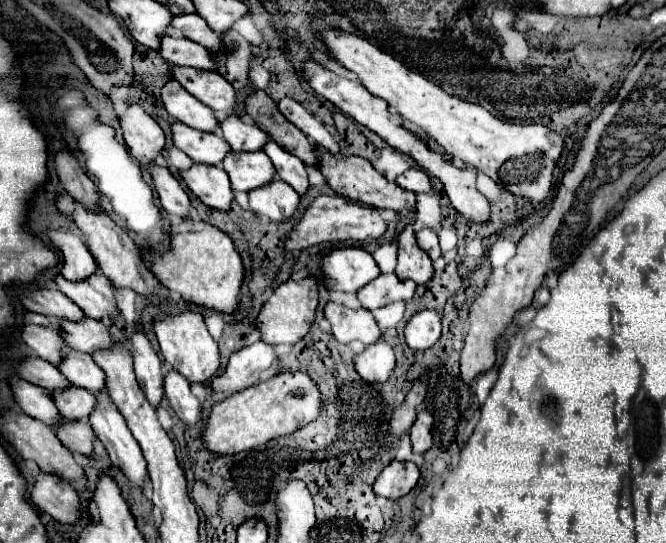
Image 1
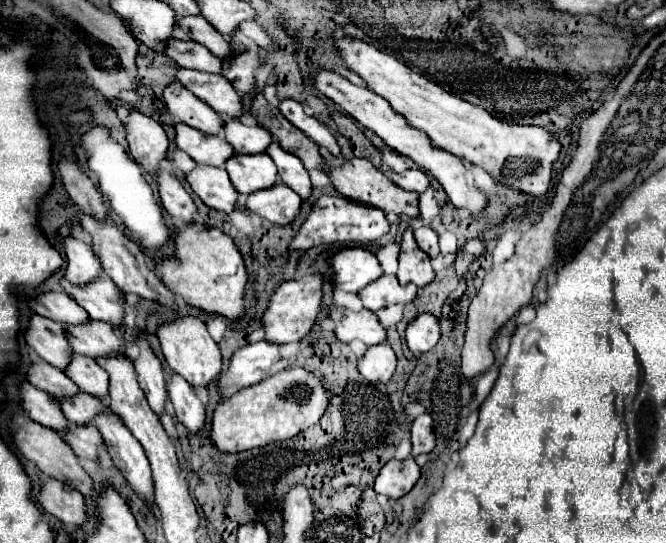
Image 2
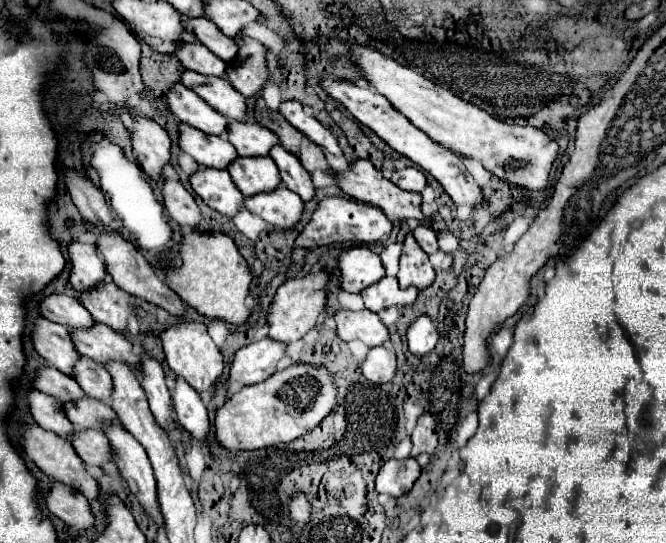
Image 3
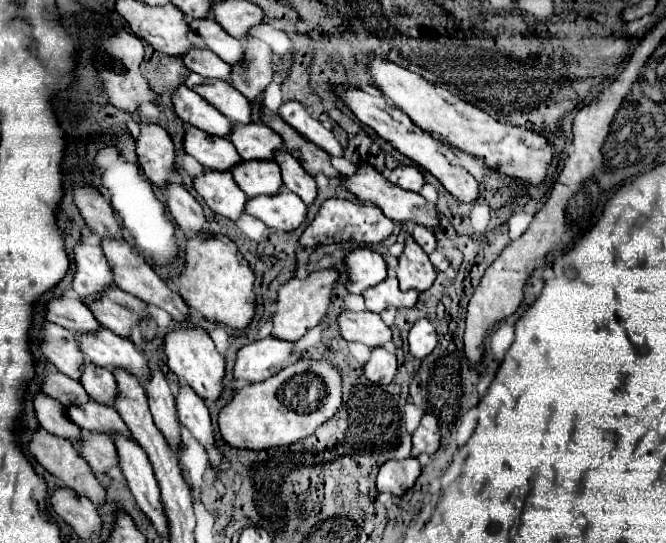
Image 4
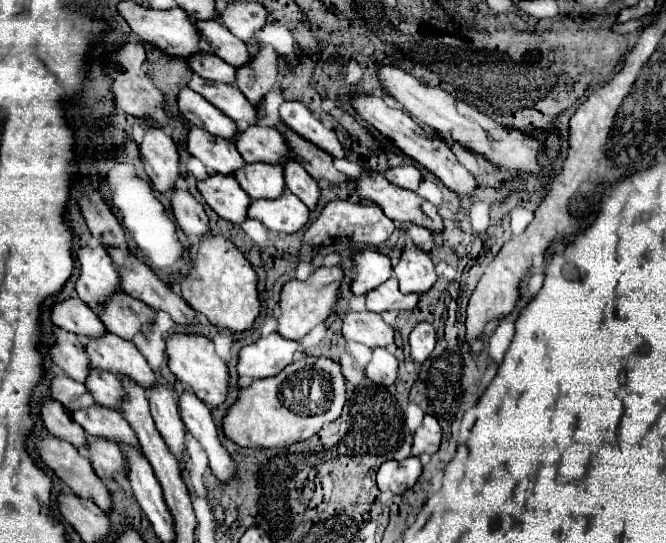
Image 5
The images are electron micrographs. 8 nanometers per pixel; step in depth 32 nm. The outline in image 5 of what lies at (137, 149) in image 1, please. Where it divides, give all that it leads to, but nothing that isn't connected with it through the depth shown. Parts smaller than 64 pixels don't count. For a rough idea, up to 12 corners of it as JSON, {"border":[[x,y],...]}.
{"border":[[162,128],[144,132],[140,154],[158,192],[180,174],[174,140]]}

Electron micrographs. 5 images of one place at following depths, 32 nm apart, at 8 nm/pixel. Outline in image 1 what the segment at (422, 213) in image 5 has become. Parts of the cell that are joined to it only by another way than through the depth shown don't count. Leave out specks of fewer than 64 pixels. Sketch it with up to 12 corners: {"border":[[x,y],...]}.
{"border":[[320,152],[316,168],[336,194],[414,212],[416,196],[360,156]]}

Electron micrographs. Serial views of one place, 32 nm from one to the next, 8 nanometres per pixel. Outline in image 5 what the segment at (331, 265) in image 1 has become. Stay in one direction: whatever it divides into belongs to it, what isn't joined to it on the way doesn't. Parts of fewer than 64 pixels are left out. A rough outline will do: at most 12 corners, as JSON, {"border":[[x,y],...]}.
{"border":[[374,250],[352,256],[350,290],[360,296],[390,278],[390,260]]}

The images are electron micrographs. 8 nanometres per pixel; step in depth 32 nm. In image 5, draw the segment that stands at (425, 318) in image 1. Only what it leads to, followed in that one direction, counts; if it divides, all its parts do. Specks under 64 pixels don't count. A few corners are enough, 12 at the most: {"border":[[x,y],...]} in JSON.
{"border":[[418,322],[410,332],[410,354],[424,362],[436,346],[432,324]]}

